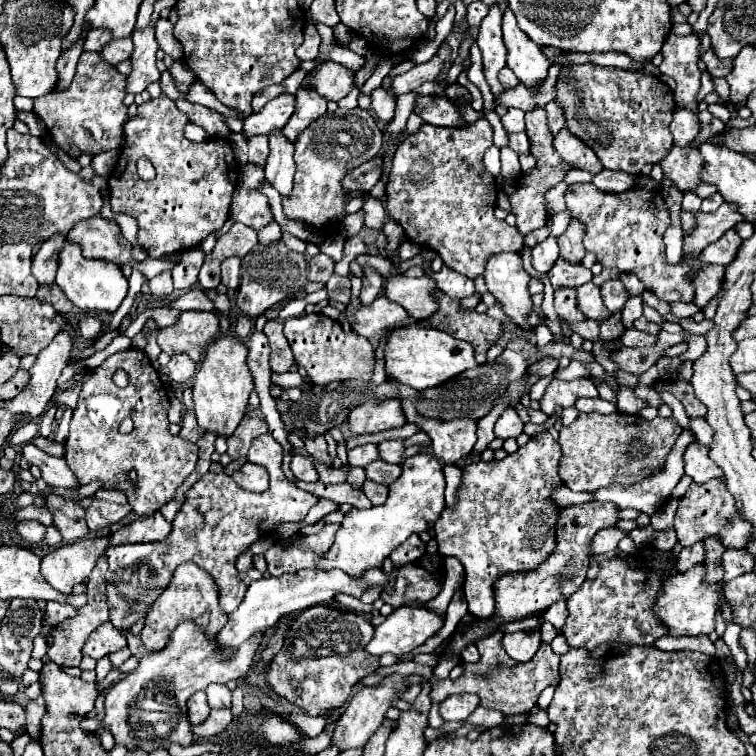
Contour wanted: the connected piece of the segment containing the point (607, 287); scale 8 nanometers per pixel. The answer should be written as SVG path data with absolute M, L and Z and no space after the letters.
M608 280L606 284L602 284L602 298L612 314L620 314L630 296L620 280Z

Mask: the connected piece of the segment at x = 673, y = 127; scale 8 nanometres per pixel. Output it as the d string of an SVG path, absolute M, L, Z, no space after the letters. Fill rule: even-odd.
M678 108L674 112L674 120L670 124L670 132L674 140L694 140L700 132L700 120L694 112L688 112L686 108Z

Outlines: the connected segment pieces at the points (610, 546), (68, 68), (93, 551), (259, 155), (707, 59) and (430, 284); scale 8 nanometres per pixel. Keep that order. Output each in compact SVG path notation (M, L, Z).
M620 528L600 530L600 532L594 536L594 542L592 542L594 554L604 554L604 552L608 552L608 550L614 550L624 536L626 536L626 532L622 532Z
M80 32L80 40L76 44L72 44L72 48L68 48L68 52L62 52L62 56L58 58L56 70L58 70L60 80L58 80L58 86L54 88L54 92L62 92L62 88L66 88L68 82L74 78L78 56L82 54L82 48L80 48L82 42L84 42L84 32Z
M84 538L72 544L62 544L42 558L42 576L62 594L72 592L74 584L84 582L98 556L106 550L108 538Z
M254 136L248 140L248 162L256 166L264 166L268 156L268 138L266 136Z
M711 46L701 57L701 60L703 60L707 70L713 77L725 78L733 67L733 59L720 60L716 54L714 54Z
M392 274L386 278L384 296L388 296L388 300L396 304L402 304L402 308L410 314L410 318L422 320L432 316L432 312L436 312L438 308L432 296L434 288L436 282L428 276L410 278L410 276Z

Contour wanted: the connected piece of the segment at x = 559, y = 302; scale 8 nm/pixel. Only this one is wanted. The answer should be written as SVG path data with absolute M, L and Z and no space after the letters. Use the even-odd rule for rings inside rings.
M572 288L554 292L554 310L564 320L584 320L584 314L576 308L576 290Z

